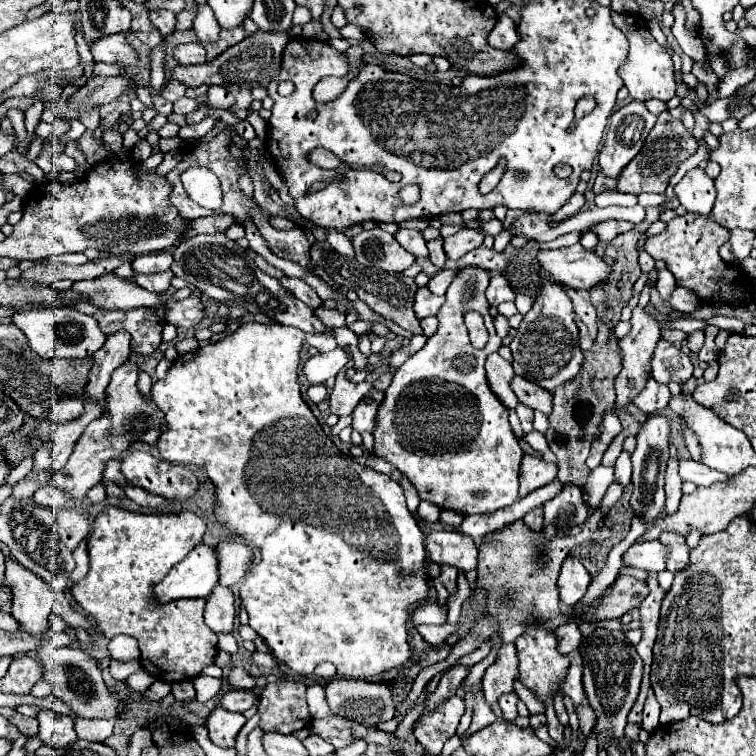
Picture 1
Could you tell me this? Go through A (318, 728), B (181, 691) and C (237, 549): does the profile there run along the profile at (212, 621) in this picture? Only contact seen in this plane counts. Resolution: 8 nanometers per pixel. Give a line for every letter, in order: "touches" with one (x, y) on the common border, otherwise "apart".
A: apart
B: apart
C: touches (226, 585)

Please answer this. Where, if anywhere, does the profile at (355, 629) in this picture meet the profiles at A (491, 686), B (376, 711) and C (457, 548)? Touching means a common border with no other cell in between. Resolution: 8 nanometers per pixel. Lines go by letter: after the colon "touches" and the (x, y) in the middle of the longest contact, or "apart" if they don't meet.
A: apart
B: touches (354, 678)
C: touches (423, 546)

